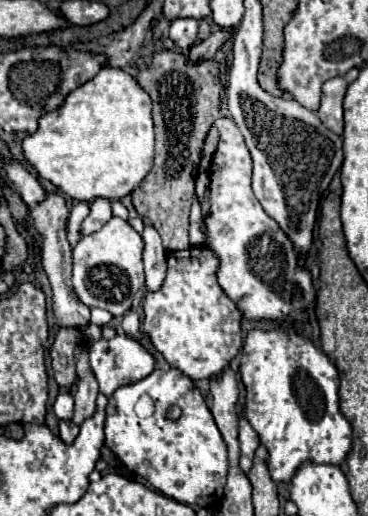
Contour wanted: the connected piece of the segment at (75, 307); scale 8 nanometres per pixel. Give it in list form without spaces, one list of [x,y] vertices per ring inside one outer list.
[[[46,192],[44,200],[40,204],[36,204],[36,208],[32,210],[34,226],[42,234],[42,240],[44,240],[44,244],[42,244],[42,266],[44,266],[48,280],[50,280],[56,320],[58,320],[60,326],[66,326],[66,328],[86,328],[90,324],[90,308],[82,306],[82,302],[78,302],[78,296],[74,294],[74,288],[72,288],[72,248],[66,240],[68,214],[70,214],[68,202],[58,192]]]

